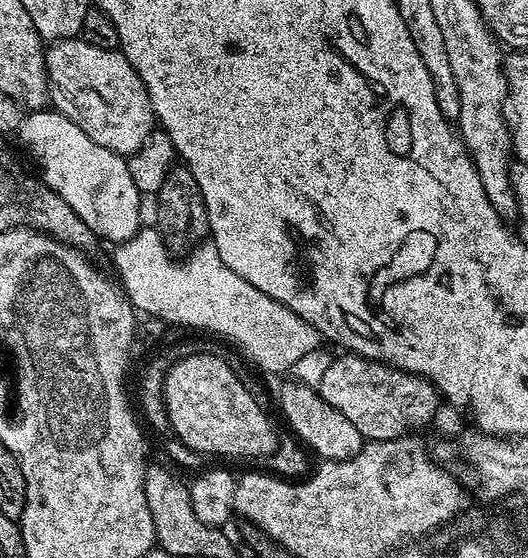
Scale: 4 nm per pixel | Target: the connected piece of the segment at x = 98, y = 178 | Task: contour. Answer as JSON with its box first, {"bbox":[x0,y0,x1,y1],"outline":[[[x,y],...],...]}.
{"bbox":[17,108,139,243],"outline":[[[50,108],[31,111],[24,116],[17,130],[17,138],[35,160],[38,176],[50,189],[57,191],[77,215],[83,220],[96,238],[103,237],[110,243],[127,241],[139,232],[139,188],[129,175],[127,157],[122,153],[109,151],[101,143],[93,143],[73,119],[56,113]]]}

